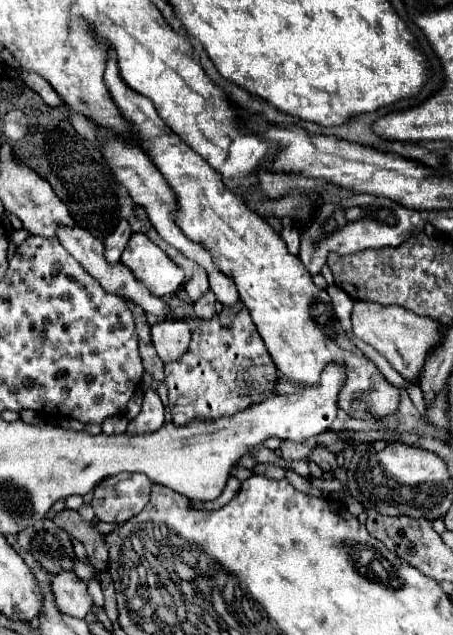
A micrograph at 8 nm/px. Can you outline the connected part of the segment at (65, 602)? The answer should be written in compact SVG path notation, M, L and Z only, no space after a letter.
M61 571L51 575L51 591L55 597L55 605L61 613L71 617L85 617L93 605L87 595L85 581L79 579L73 571Z

